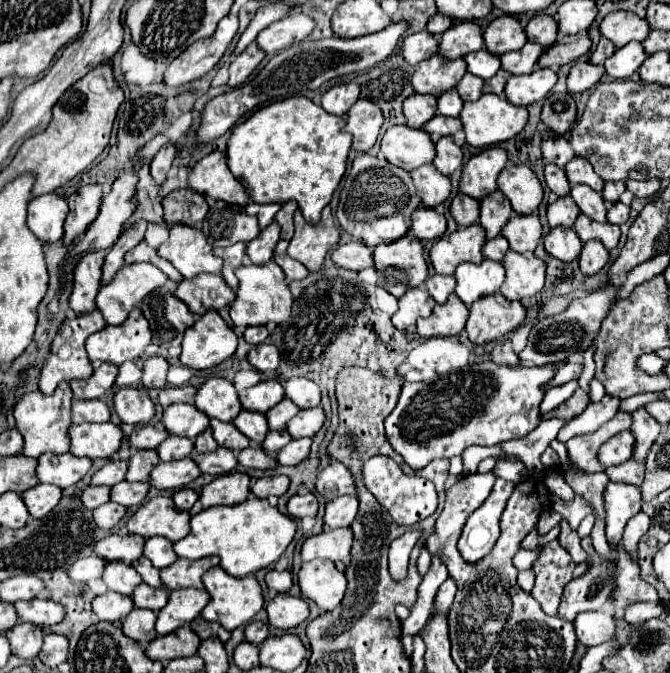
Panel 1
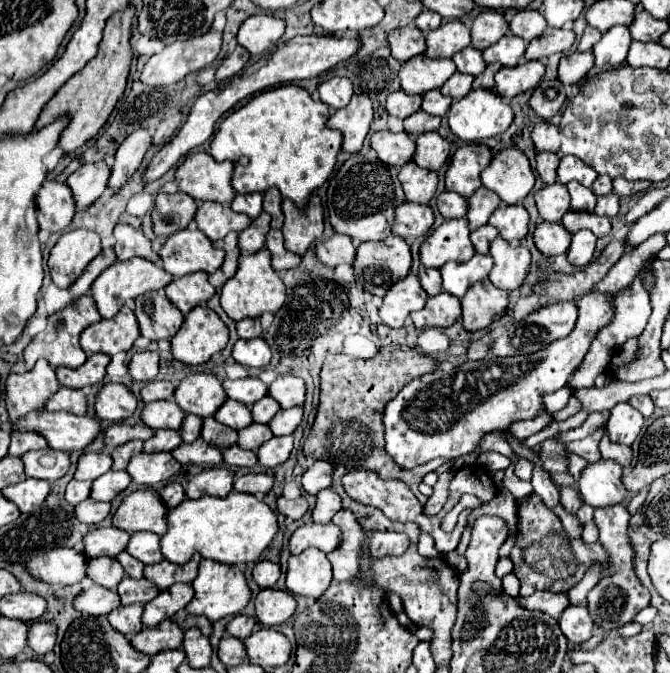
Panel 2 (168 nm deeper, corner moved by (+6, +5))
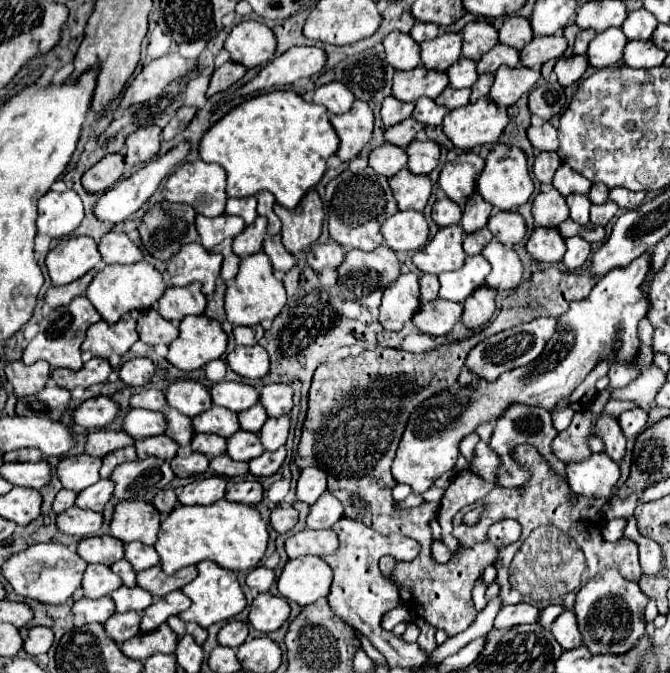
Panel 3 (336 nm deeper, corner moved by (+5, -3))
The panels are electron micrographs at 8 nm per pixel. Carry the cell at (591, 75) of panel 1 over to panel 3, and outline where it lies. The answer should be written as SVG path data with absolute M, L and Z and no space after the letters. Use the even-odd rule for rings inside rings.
M573 55L573 57L559 59L557 65L555 65L555 75L559 79L559 85L561 87L575 85L583 77L587 67L589 67L587 55Z

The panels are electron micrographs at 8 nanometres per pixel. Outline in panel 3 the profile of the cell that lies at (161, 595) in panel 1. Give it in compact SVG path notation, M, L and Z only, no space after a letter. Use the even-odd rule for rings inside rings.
M119 587L111 593L111 599L115 601L117 605L117 613L125 613L125 611L145 611L151 603L153 603L153 597L151 593L147 593L145 589L141 587Z

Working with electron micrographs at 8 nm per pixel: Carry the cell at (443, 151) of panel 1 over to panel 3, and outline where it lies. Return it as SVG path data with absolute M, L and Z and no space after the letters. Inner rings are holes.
M413 141L409 147L407 147L407 155L409 155L409 165L407 169L411 173L417 173L417 175L429 175L437 163L439 163L439 155L441 155L441 149L437 143L433 141Z

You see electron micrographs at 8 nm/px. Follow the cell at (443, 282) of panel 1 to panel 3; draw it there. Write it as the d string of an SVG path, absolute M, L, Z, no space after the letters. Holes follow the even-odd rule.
M423 275L419 279L419 285L421 285L421 301L433 301L439 297L439 281L437 277L433 275Z

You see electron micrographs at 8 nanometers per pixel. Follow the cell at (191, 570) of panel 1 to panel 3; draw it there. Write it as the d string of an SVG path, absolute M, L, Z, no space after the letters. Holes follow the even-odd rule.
M157 565L157 567L151 567L151 569L137 573L137 585L143 587L145 591L149 591L155 599L161 599L171 591L183 589L189 581L193 581L193 577L197 577L197 567L193 567L193 565L177 571L171 577L165 575L163 569Z

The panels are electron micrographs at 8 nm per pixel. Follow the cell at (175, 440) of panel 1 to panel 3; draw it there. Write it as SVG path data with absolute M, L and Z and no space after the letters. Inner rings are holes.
M157 435L157 437L147 437L147 439L139 439L135 443L137 447L137 455L139 457L161 457L165 461L171 461L177 455L177 443L167 437L167 435Z

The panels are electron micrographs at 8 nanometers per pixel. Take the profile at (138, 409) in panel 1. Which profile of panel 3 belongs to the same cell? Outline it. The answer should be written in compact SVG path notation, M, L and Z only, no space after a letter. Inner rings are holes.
M99 395L97 399L87 399L79 405L73 413L73 421L85 429L101 429L111 425L117 419L119 411L121 407L117 401L107 395Z

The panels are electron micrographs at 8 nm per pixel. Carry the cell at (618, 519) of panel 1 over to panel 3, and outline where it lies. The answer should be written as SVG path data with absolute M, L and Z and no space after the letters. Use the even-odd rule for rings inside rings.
M593 453L587 461L567 467L567 481L573 493L591 499L609 499L619 477L619 465L603 453Z

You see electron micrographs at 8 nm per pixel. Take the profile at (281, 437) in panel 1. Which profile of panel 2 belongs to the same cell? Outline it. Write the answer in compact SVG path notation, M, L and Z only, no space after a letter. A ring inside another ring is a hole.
M250 423L248 427L238 431L238 447L248 449L248 451L258 451L258 447L262 443L266 443L268 439L272 439L272 431L268 429L268 425L262 423Z

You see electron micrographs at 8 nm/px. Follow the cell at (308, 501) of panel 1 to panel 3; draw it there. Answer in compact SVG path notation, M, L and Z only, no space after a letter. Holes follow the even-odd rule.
M279 505L279 507L273 509L269 521L271 521L271 527L273 527L277 533L287 533L287 531L291 531L291 529L297 525L299 513L297 513L297 509L291 507L291 505Z

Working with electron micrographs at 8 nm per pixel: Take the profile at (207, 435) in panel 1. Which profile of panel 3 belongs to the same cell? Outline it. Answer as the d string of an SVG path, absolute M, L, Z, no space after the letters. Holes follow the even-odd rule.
M169 409L165 413L167 419L167 435L179 443L179 447L189 447L189 441L193 439L193 423L191 417L179 413L177 409Z

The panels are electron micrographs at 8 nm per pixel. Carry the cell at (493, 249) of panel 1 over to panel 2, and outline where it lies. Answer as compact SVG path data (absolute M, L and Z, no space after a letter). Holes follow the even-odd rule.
M482 225L480 229L470 233L470 241L478 253L488 253L488 247L494 237L498 237L498 229L492 225Z

